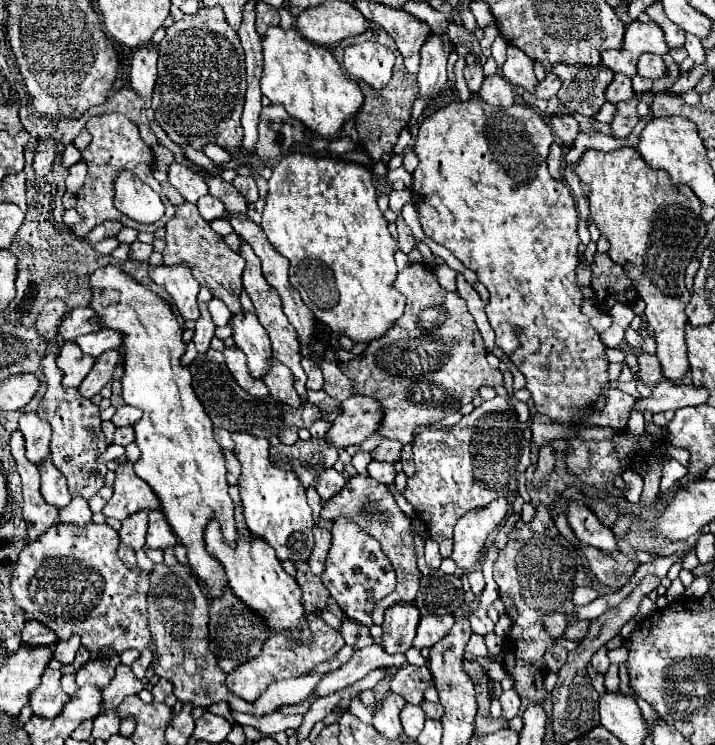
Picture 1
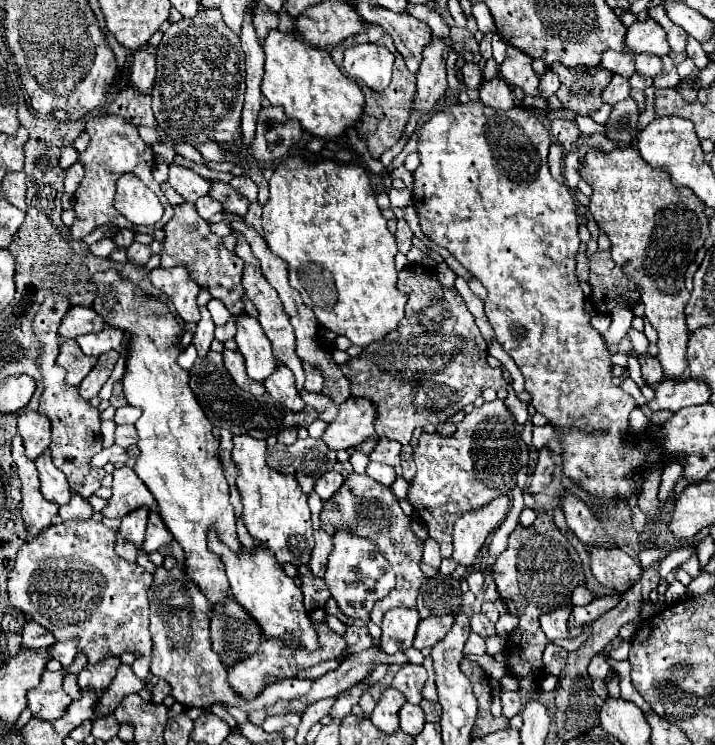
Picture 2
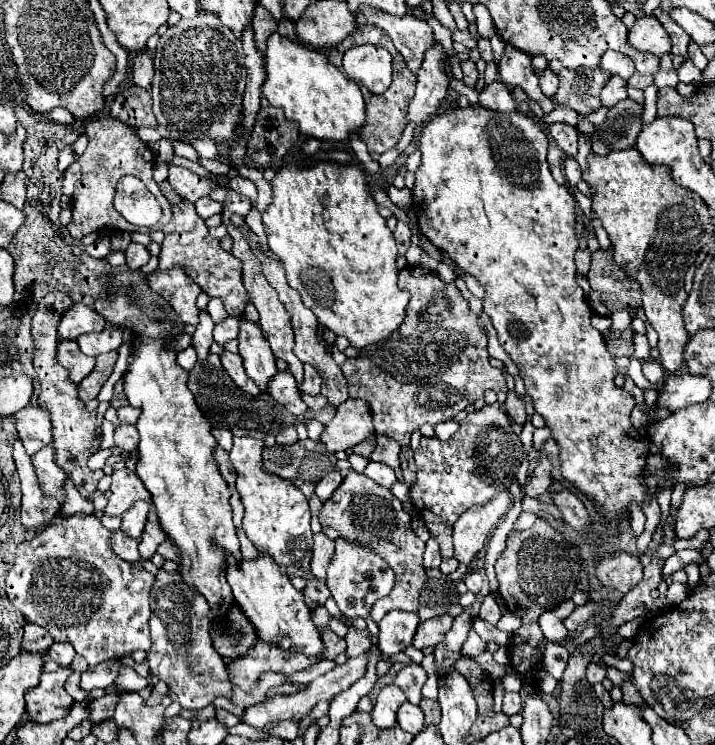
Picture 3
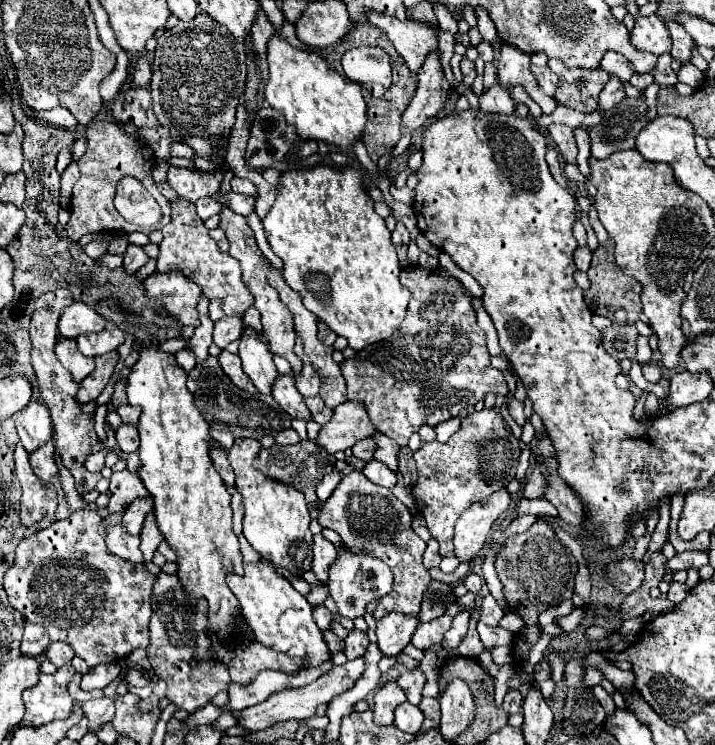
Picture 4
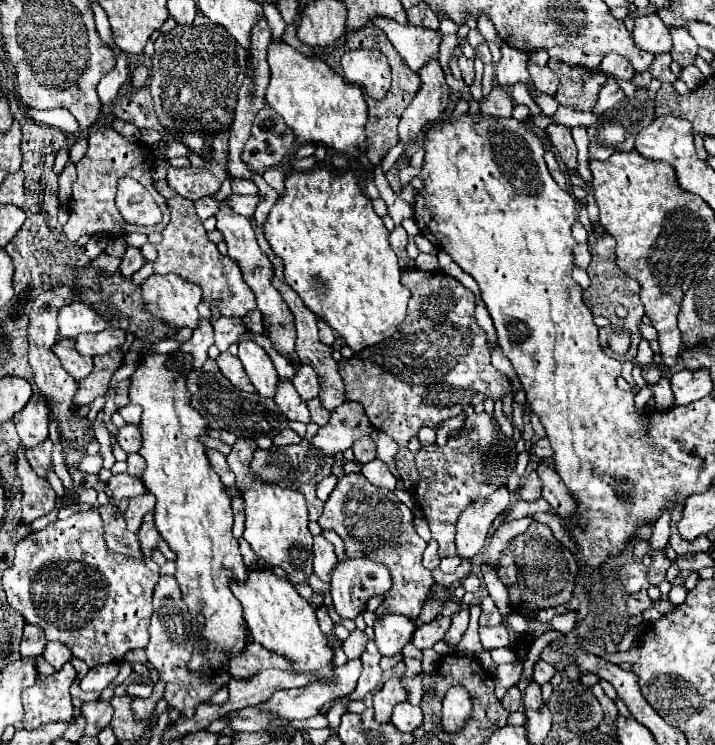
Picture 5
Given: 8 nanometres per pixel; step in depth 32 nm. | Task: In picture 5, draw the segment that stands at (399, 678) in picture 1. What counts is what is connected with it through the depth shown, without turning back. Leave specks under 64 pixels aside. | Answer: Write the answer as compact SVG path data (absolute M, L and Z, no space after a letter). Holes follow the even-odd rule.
M416 674L416 676L402 676L402 684L408 692L408 702L410 704L420 704L422 700L422 680L424 680L424 674Z

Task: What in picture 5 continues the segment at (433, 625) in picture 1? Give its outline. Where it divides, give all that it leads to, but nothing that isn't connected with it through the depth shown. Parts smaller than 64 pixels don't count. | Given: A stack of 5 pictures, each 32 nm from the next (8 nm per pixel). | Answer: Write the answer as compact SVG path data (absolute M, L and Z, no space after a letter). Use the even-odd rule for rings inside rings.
M440 616L428 624L420 624L412 636L412 644L420 650L432 648L436 642L440 642L450 628L450 616Z

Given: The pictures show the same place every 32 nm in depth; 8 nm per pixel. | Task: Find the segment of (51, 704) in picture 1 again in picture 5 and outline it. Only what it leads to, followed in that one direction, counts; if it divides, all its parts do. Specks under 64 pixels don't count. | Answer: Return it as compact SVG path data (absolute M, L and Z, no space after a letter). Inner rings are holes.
M64 664L64 668L60 668L52 676L40 674L36 678L36 684L22 692L24 702L22 726L40 728L48 722L70 720L74 716L74 706L68 688L74 676L76 670L72 668L72 664Z

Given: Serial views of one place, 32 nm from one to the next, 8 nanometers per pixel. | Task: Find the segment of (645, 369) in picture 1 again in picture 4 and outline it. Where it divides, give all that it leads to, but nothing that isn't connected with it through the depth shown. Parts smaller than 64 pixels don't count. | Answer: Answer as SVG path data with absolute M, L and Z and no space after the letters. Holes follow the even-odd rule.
M648 362L648 364L642 366L642 370L644 370L644 378L646 378L648 382L658 382L658 380L662 378L662 370L660 370L658 364Z

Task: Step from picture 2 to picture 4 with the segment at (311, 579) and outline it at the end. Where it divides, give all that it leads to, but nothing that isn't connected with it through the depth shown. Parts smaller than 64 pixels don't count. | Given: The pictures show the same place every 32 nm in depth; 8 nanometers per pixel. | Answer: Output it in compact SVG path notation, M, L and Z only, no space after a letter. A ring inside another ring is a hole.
M310 584L310 592L308 592L306 600L308 600L308 604L310 604L312 608L316 608L316 606L324 604L324 600L326 600L328 596L330 596L330 594L328 594L328 588L326 588L326 586L318 586L318 584Z

